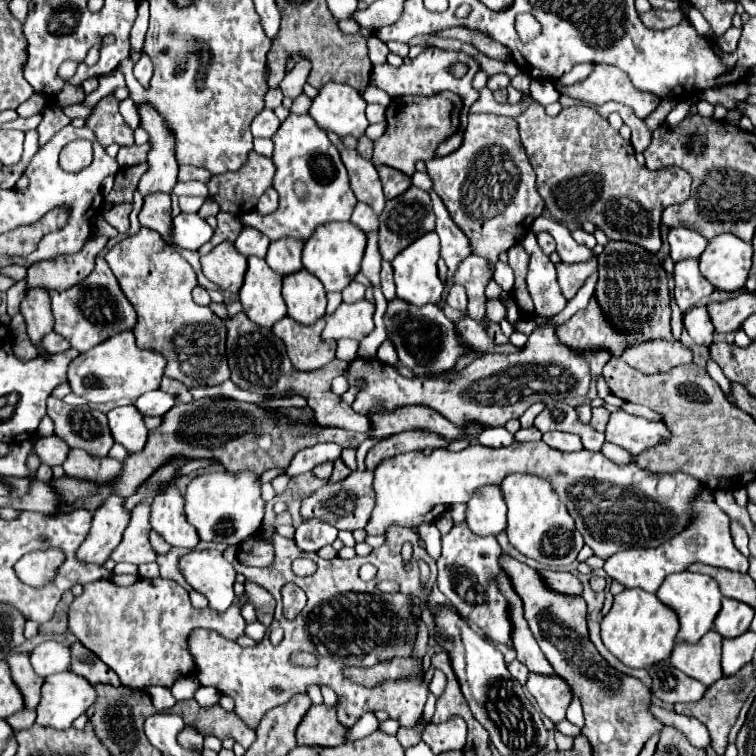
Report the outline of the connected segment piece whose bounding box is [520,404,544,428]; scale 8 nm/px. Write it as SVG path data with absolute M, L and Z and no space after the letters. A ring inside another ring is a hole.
M532 404L522 416L520 416L520 424L522 424L522 428L528 428L528 426L532 426L532 422L534 422L534 418L540 414L544 410L544 404Z

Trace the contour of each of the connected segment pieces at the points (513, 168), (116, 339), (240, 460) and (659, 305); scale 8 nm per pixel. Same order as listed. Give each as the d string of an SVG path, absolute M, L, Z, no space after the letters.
M470 114L460 150L454 150L452 154L442 158L428 160L426 172L428 168L432 190L446 204L452 220L464 230L464 234L468 234L474 254L484 256L488 262L492 262L492 266L498 262L500 252L506 252L508 248L522 242L522 238L530 232L530 224L544 210L544 200L536 190L536 174L526 158L514 118L496 114Z
M120 332L74 358L68 366L68 384L76 396L82 396L94 404L112 402L120 398L128 398L134 402L144 392L160 388L164 366L166 360L162 358L162 354L152 350L140 350L134 342L132 332Z
M234 398L218 400L218 402L192 402L192 404L176 404L168 410L162 418L162 424L150 432L148 442L140 454L130 454L122 462L122 472L112 482L94 482L98 492L88 498L76 498L74 504L78 508L86 508L94 512L104 504L104 498L112 494L130 496L136 488L166 460L170 458L216 458L222 466L234 474L240 470L252 470L254 474L262 474L270 468L288 468L290 460L296 452L314 446L318 442L336 442L342 448L358 448L358 444L368 438L368 434L354 434L342 428L328 426L318 434L304 434L300 436L296 430L286 430L284 434L268 420L268 410L258 408L256 404L240 402Z
M610 240L598 256L598 282L594 292L596 302L614 330L632 334L640 342L646 340L674 340L670 330L670 290L668 274L656 254L632 244Z

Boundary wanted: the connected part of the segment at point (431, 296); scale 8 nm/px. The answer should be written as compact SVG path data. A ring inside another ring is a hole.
M428 232L424 236L420 236L416 242L412 242L400 256L396 256L392 260L392 268L394 268L394 282L396 282L396 296L398 298L404 298L412 304L418 304L418 306L424 306L428 302L432 304L438 304L440 308L446 314L446 317L454 324L457 325L459 320L463 317L469 317L467 311L459 311L448 307L441 301L442 290L444 290L444 284L442 280L438 278L438 268L436 268L436 262L440 258L440 240L438 240L438 234L436 232Z

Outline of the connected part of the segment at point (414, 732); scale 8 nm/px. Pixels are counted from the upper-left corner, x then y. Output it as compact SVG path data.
M420 720L420 724L418 724L418 726L414 726L414 728L400 728L400 730L398 730L398 734L396 734L396 738L400 740L400 744L402 744L404 748L408 748L408 746L412 746L412 744L420 742L422 728L424 728L424 726L426 726L426 722L424 722L424 720Z

